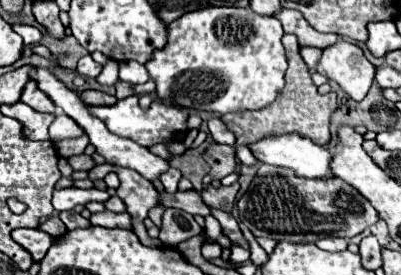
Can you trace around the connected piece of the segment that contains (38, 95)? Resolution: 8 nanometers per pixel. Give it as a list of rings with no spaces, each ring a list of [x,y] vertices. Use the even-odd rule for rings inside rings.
[[[29,81],[25,85],[21,101],[27,103],[27,105],[31,105],[35,111],[41,111],[41,113],[55,113],[55,107],[57,107],[43,91],[39,91],[39,87],[35,85],[35,81]]]

